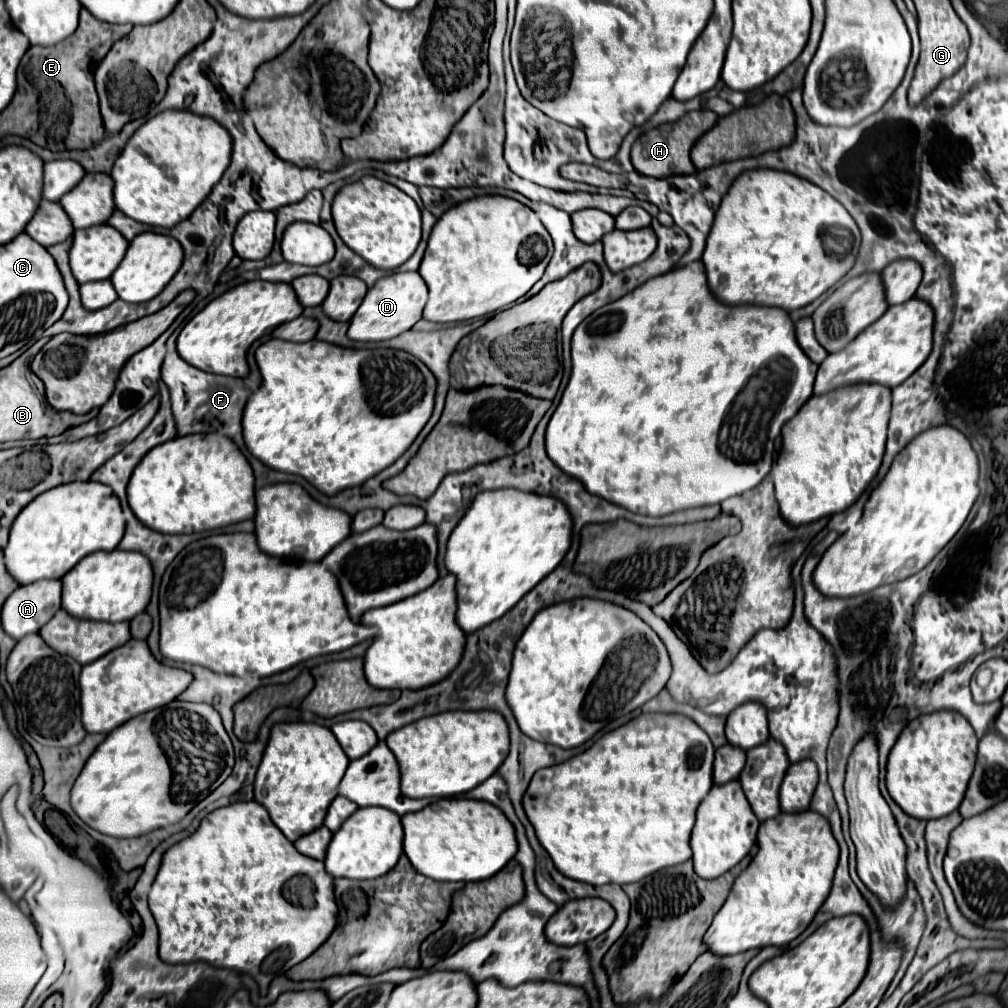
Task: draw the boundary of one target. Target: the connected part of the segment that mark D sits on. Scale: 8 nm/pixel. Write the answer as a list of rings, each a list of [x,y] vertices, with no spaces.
[[[395,272],[389,276],[383,276],[375,282],[375,286],[369,288],[367,296],[363,298],[363,304],[359,306],[359,312],[351,318],[349,326],[349,338],[361,340],[361,342],[381,342],[395,338],[403,334],[405,330],[413,328],[417,320],[421,320],[421,312],[427,302],[427,284],[419,276],[419,272]]]

